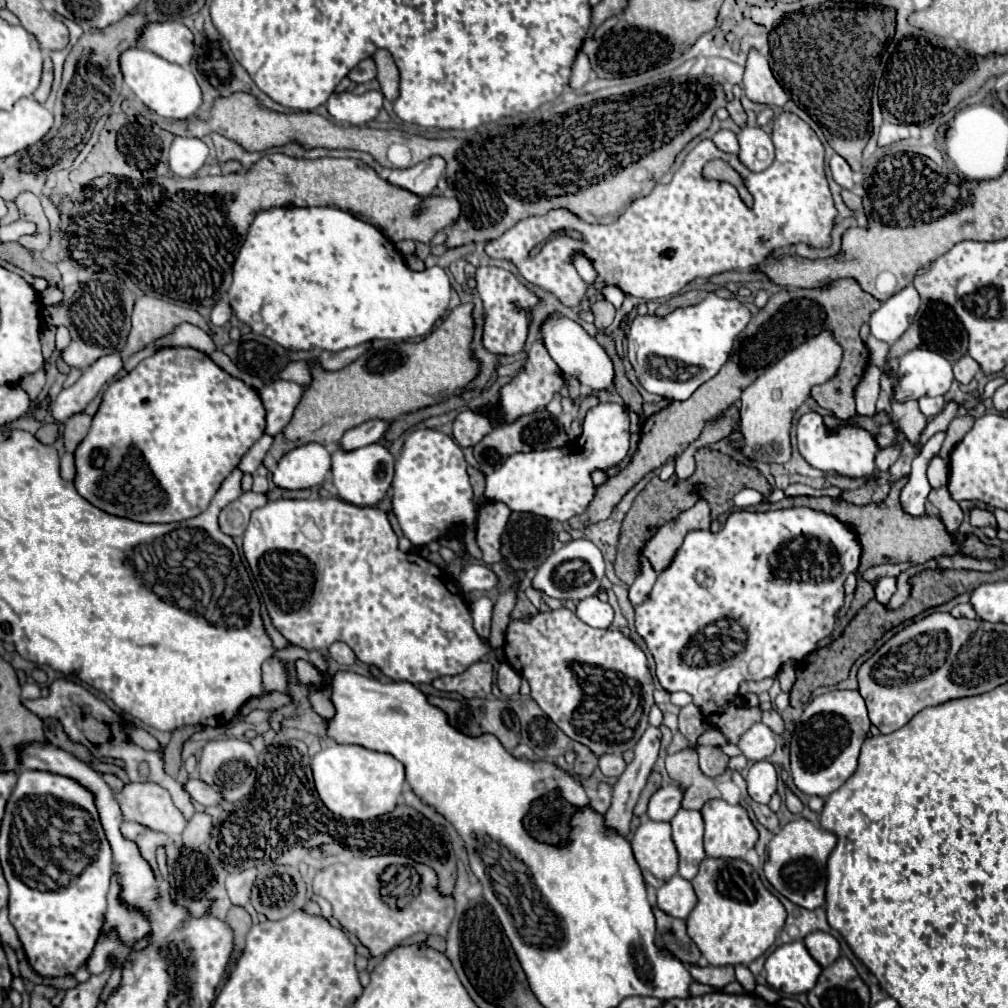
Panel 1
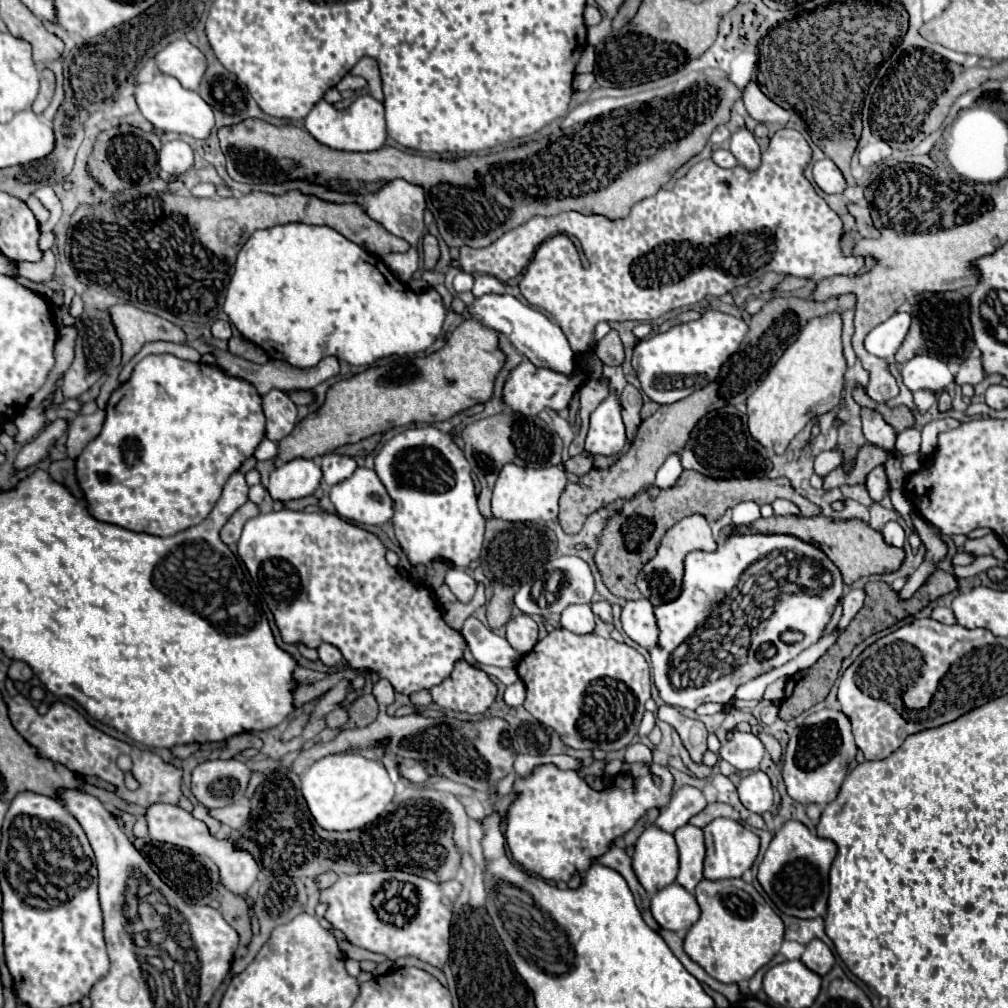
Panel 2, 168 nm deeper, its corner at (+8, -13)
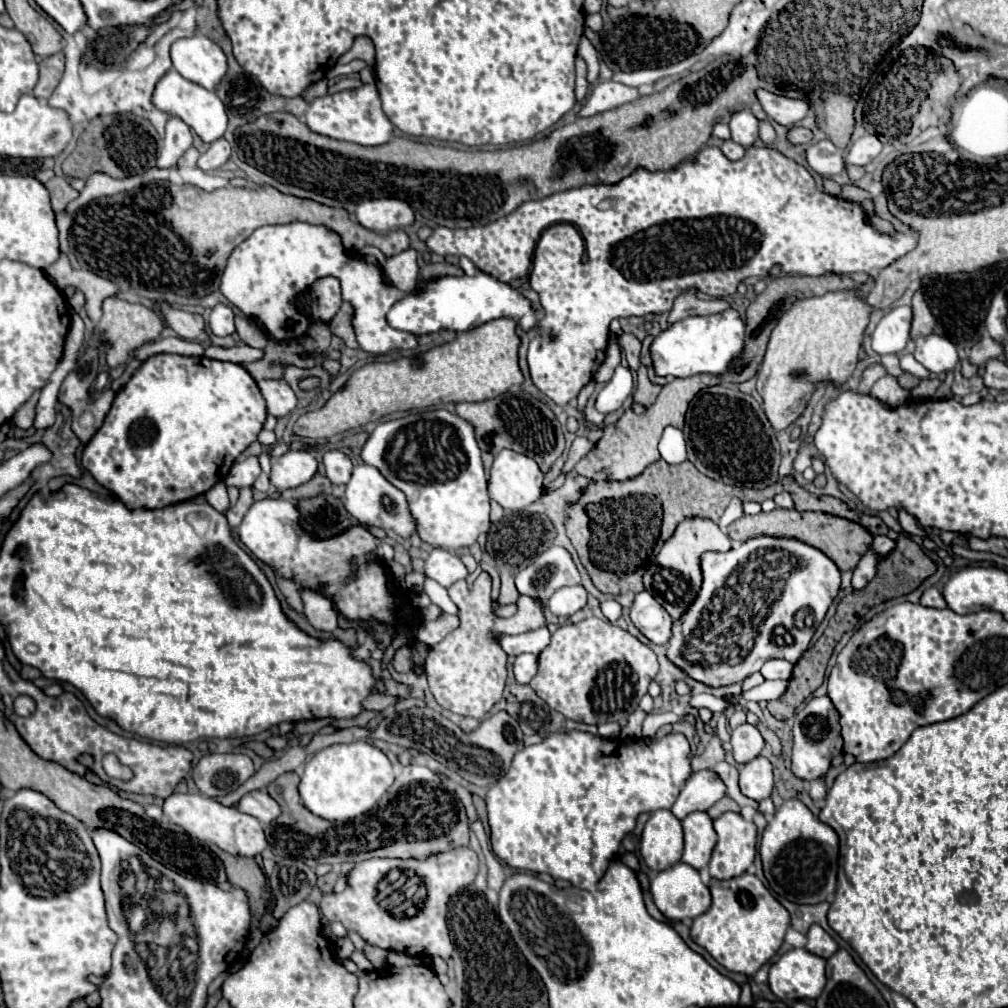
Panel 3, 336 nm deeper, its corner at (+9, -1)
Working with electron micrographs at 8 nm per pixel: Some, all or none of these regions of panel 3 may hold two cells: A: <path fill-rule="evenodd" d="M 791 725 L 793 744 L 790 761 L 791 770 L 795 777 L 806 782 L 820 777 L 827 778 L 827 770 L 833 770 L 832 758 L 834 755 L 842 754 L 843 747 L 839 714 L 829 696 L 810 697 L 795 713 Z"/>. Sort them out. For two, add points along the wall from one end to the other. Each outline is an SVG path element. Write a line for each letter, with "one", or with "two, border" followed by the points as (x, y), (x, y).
A: one

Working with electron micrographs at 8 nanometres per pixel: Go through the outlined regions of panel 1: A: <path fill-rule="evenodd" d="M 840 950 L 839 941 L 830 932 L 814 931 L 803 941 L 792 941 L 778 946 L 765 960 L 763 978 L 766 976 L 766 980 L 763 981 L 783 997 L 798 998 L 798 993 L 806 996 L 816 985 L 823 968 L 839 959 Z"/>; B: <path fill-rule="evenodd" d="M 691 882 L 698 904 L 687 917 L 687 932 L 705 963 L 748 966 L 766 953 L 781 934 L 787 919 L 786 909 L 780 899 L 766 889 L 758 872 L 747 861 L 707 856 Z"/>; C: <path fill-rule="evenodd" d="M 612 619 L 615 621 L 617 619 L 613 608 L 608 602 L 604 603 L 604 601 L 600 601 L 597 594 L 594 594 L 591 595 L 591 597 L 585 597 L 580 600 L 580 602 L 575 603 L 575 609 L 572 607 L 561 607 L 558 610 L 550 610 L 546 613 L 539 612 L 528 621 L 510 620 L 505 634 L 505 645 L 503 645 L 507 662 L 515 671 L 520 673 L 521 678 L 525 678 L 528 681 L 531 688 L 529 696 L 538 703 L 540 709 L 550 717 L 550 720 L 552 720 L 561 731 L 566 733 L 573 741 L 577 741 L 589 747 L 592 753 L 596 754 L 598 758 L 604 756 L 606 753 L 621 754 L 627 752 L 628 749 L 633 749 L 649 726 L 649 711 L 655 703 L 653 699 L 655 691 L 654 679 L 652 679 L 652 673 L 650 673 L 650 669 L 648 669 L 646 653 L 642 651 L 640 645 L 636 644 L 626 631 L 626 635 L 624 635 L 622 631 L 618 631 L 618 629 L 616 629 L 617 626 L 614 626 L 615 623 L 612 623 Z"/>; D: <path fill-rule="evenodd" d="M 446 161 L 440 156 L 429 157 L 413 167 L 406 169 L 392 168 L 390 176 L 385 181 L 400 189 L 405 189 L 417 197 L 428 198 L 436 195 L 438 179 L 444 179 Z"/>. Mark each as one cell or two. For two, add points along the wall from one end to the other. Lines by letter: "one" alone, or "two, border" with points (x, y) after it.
A: two, border (803, 941), (807, 951), (823, 967)
B: one
C: two, border (575, 609), (575, 614), (590, 626), (600, 628), (614, 626)
D: one

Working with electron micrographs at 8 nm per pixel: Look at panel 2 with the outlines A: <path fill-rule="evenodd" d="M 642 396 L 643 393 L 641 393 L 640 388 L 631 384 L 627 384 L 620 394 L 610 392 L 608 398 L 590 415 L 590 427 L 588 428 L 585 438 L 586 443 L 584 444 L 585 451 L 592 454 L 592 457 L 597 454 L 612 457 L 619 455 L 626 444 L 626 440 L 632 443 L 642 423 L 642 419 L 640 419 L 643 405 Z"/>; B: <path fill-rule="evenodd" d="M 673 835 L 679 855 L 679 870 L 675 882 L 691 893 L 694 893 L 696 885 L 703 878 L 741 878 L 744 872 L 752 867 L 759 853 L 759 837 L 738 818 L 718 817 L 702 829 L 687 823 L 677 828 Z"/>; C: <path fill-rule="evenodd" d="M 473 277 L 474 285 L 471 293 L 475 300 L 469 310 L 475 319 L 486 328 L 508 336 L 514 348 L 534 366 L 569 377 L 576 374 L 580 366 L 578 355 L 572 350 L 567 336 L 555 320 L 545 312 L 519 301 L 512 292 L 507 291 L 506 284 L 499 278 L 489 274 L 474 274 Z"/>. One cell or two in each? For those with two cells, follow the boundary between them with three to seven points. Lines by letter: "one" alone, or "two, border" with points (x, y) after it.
A: two, border (618, 394), (617, 400), (624, 424), (624, 434), (627, 439)
B: two, border (701, 829), (705, 849), (702, 860), (702, 874), (704, 877)
C: two, border (506, 292), (501, 294), (485, 293), (475, 298)

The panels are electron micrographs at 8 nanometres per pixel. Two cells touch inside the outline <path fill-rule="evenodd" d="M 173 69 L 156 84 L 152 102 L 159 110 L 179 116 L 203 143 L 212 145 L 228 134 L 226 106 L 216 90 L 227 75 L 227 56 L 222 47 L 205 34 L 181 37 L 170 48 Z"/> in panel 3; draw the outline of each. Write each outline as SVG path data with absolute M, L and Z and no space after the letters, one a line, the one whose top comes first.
M205 34L178 38L170 48L170 58L183 78L211 92L218 90L227 75L225 52Z
M171 69L159 79L153 93L152 102L154 106L159 107L159 110L182 118L192 129L193 134L199 137L203 143L212 145L228 134L226 106L217 96L216 91L211 92L203 86L183 78L175 69Z

